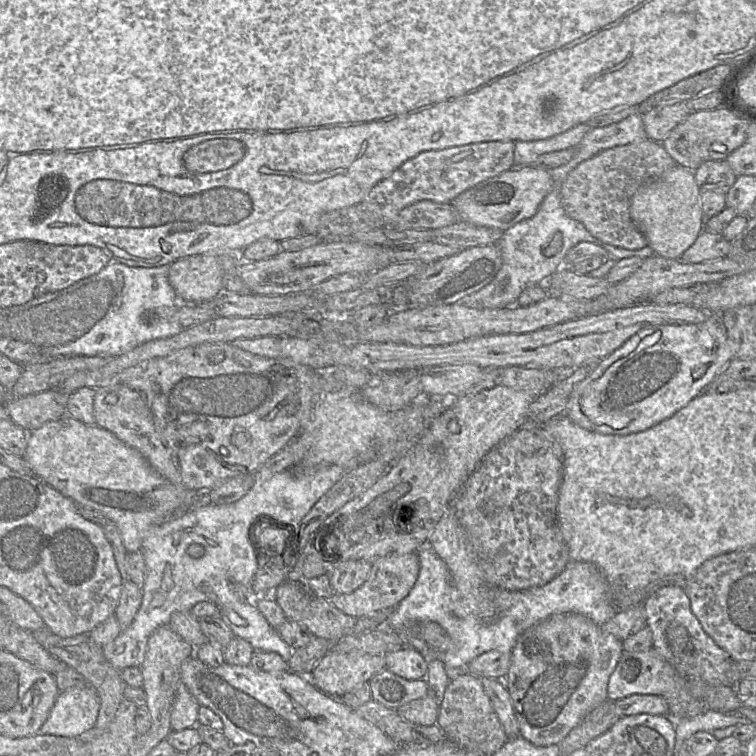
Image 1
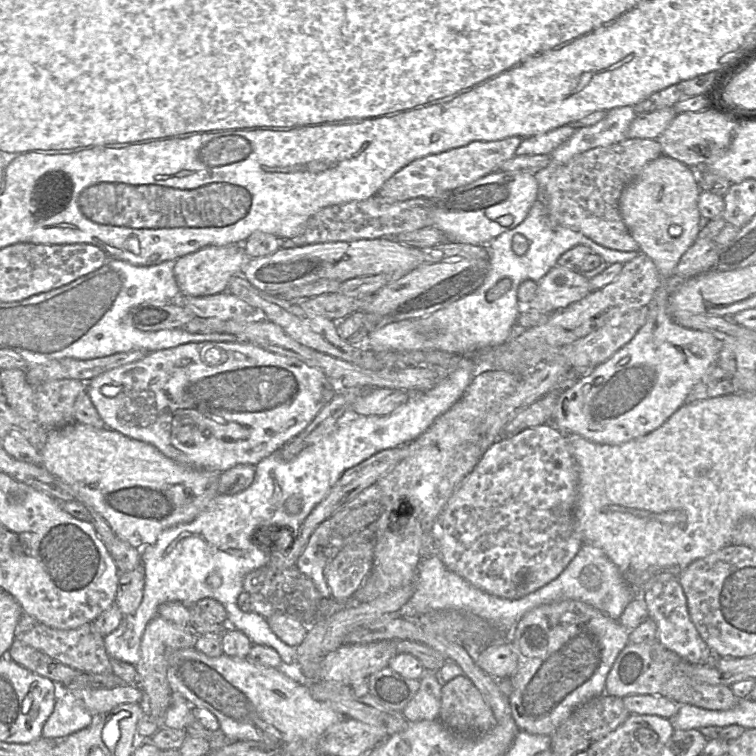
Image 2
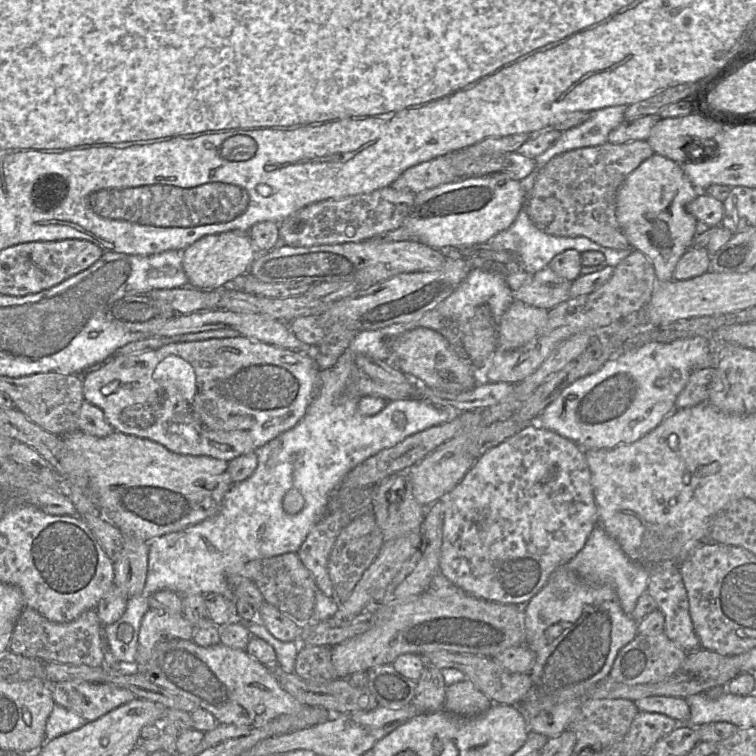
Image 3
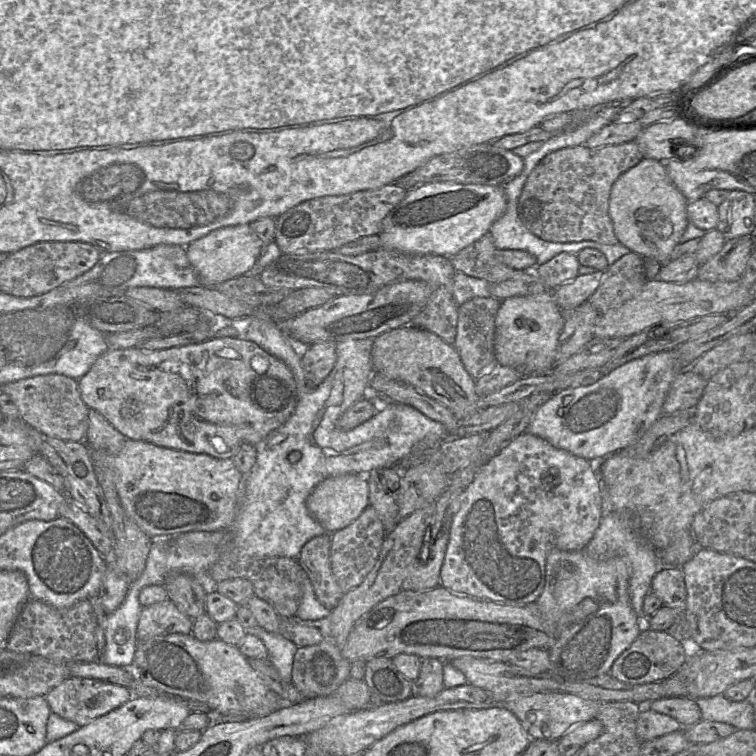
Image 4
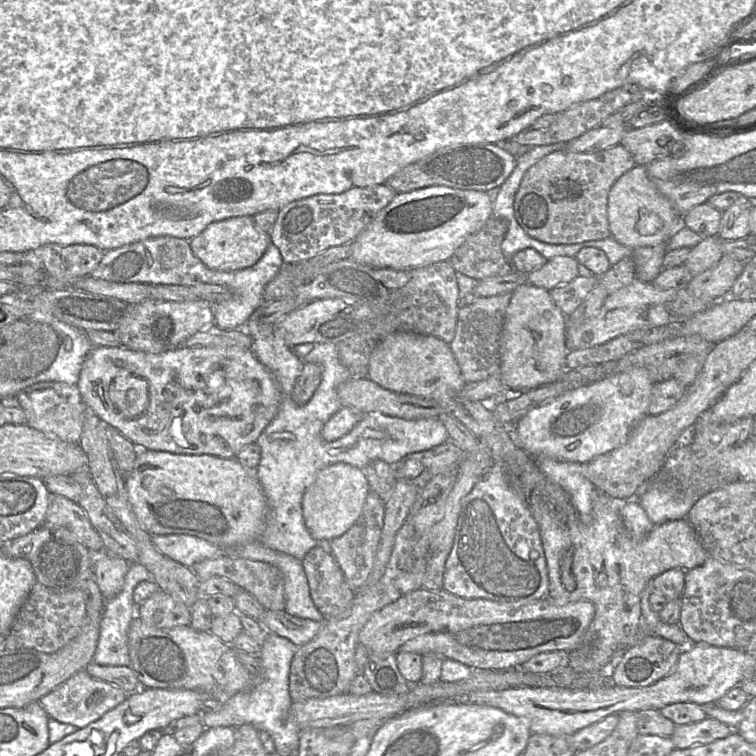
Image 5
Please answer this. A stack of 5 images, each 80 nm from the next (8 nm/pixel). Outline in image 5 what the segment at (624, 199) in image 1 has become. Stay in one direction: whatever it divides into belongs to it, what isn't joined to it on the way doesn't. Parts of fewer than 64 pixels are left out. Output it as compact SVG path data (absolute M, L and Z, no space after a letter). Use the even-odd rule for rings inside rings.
M620 143L594 152L572 152L567 149L551 152L524 174L514 198L515 218L527 234L549 244L577 244L610 237L607 216L610 189L619 177L635 165L632 154Z

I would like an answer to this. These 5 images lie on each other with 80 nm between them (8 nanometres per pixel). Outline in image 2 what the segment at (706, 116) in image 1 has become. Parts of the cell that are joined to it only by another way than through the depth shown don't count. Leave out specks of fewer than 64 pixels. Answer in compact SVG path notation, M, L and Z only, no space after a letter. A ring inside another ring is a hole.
M704 109L699 112L679 113L657 138L662 154L680 161L691 169L701 169L721 157L729 148L737 123Z

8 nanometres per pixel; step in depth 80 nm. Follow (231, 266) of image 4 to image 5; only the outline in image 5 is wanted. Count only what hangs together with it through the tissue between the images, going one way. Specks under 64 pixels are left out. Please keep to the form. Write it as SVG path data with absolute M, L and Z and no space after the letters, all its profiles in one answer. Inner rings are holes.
M238 216L212 222L189 241L190 248L197 258L207 267L220 271L236 271L253 266L271 243L269 234L258 229L252 216Z

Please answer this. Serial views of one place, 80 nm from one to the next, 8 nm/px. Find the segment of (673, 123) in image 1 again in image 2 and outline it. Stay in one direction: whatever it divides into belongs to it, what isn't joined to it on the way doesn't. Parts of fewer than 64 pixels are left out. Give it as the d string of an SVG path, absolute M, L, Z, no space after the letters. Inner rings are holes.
M673 106L639 114L631 122L626 138L657 139L676 115Z

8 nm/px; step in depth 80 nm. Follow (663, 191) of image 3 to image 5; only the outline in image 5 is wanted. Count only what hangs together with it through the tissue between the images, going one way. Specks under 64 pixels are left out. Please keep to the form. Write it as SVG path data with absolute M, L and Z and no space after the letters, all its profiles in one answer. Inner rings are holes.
M635 165L613 184L608 195L607 216L611 236L631 250L668 242L682 224L682 215L651 181L646 165Z

